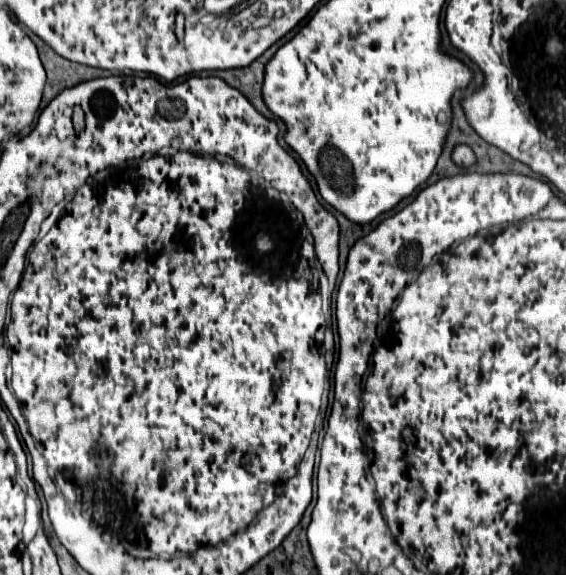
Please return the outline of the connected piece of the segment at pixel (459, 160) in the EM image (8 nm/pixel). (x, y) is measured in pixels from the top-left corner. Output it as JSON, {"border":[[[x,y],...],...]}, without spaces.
{"border":[[[455,145],[451,157],[461,167],[471,167],[475,163],[475,155],[473,155],[473,151],[467,145]]]}

